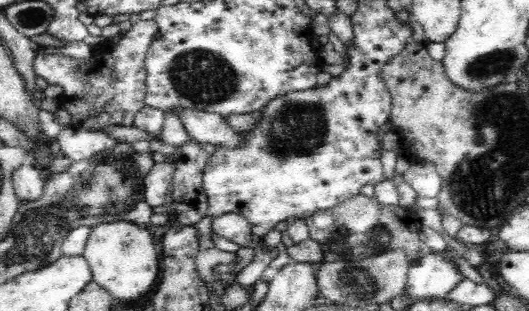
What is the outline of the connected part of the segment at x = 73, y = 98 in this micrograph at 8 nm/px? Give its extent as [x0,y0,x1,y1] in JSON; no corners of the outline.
[34,20,157,129]

